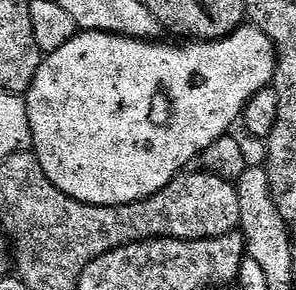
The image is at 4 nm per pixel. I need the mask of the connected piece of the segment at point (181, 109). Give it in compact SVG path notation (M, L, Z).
M254 25L238 27L231 35L223 39L208 39L206 41L187 41L184 47L174 47L164 41L148 41L146 39L126 39L124 35L110 35L104 31L79 31L68 43L61 45L61 49L50 52L44 58L43 64L37 69L37 77L33 77L33 85L26 93L27 108L29 109L29 125L31 126L31 147L49 181L61 189L78 203L101 205L102 207L116 207L129 205L150 195L156 195L169 181L184 174L192 166L191 163L200 158L213 141L232 130L231 126L238 124L243 117L243 110L248 101L261 89L272 86L277 60L275 46L262 29Z

